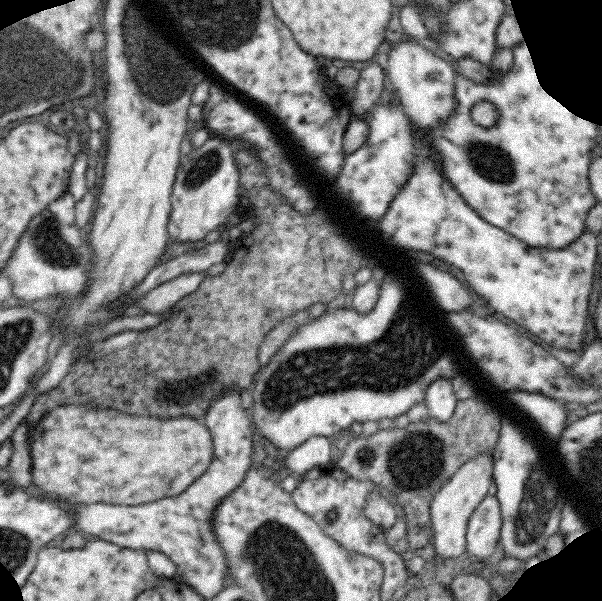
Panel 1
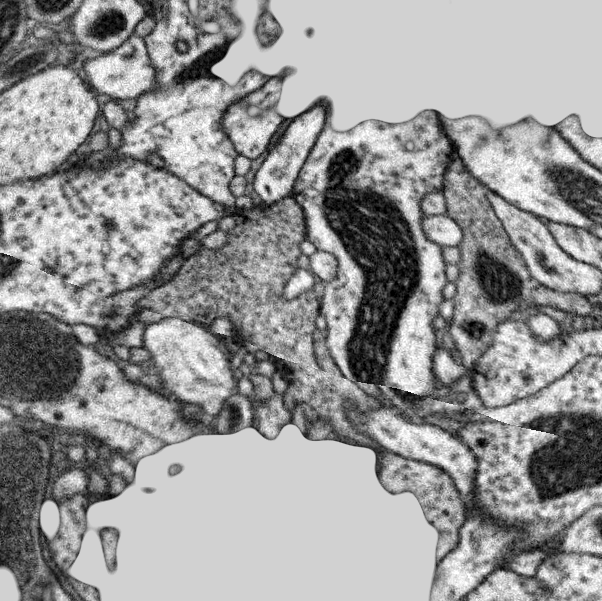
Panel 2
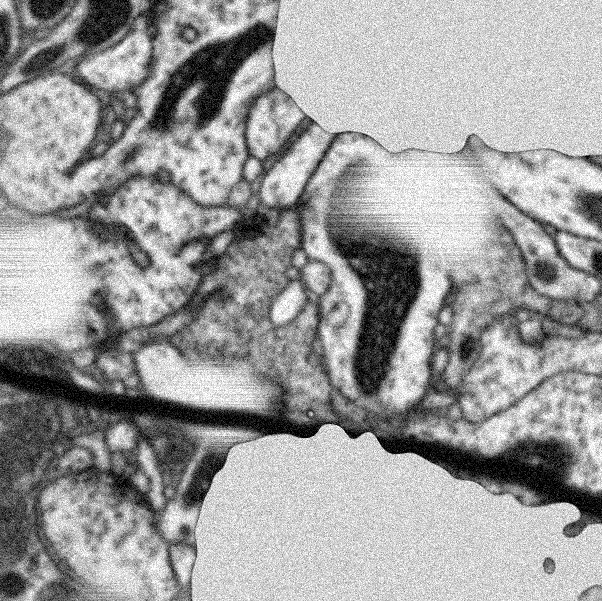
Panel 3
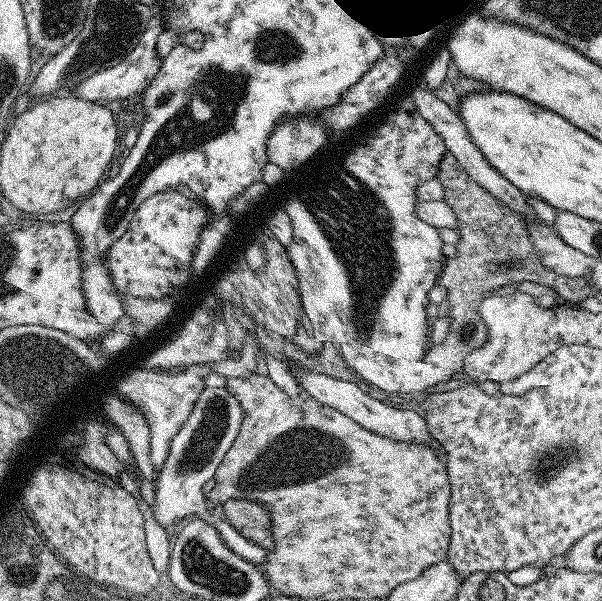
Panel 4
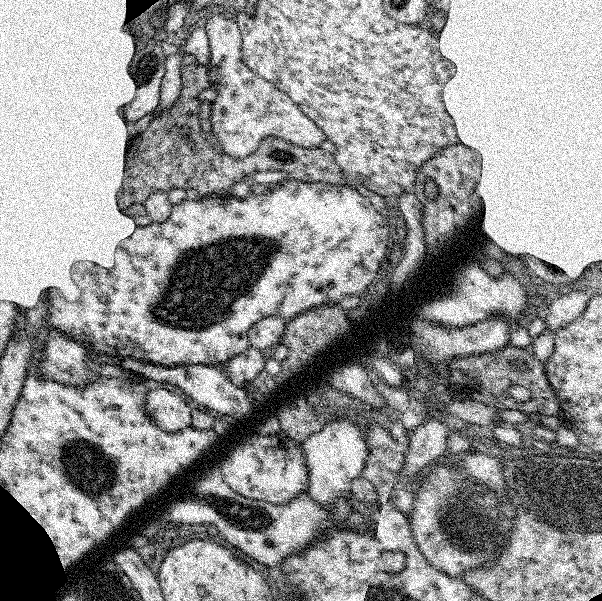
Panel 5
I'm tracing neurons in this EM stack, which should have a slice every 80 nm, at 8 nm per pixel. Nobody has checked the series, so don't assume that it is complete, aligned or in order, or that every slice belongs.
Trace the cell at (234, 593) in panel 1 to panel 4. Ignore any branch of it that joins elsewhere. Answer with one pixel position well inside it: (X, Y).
(600, 553)

